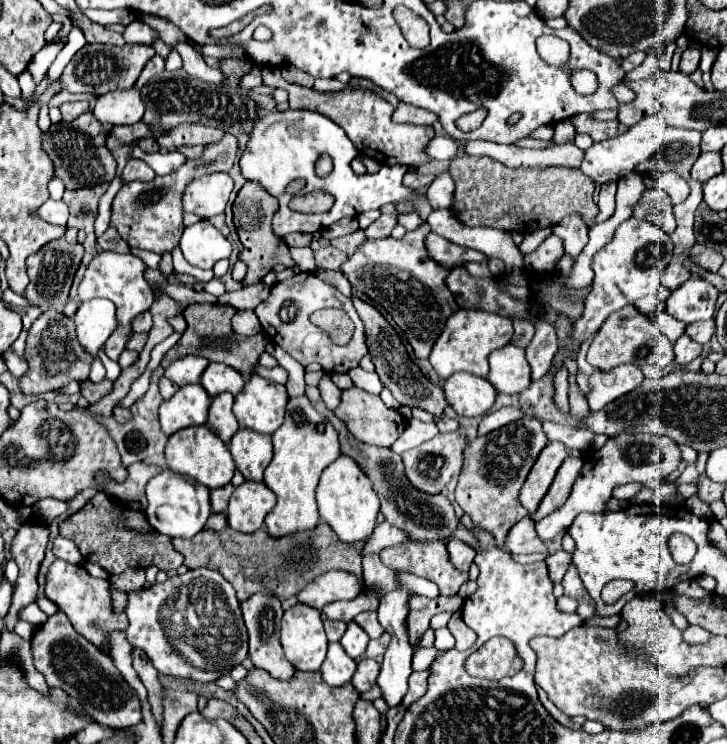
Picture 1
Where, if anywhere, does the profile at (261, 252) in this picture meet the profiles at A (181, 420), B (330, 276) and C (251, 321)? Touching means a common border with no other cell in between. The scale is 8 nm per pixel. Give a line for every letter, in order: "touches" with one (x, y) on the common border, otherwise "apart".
A: apart
B: apart
C: apart

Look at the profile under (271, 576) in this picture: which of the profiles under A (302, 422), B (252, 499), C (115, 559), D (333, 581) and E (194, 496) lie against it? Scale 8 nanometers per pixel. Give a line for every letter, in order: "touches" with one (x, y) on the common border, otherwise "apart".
A: touches (290, 533)
B: touches (244, 532)
C: touches (177, 550)
D: touches (327, 572)
E: touches (188, 538)

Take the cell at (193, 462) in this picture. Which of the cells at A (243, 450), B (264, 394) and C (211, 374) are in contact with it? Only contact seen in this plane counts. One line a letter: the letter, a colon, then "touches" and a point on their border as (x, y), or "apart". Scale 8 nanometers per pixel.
A: touches (231, 455)
B: apart
C: apart

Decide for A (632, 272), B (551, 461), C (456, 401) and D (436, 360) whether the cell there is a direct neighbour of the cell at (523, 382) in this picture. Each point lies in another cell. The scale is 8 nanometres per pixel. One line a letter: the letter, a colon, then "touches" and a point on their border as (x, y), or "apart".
A: apart
B: apart
C: touches (490, 383)
D: touches (488, 357)

